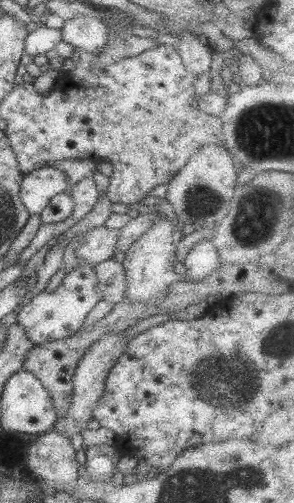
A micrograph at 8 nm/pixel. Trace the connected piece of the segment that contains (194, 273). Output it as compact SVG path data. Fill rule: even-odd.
M199 240L191 246L191 250L185 255L182 260L185 267L185 278L183 281L203 280L213 270L216 270L219 264L217 251L210 240Z

